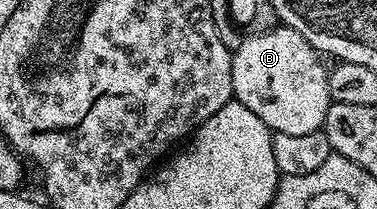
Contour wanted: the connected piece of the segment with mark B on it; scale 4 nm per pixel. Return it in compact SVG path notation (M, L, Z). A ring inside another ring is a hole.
M287 27L268 29L265 33L256 33L253 37L245 36L240 46L232 54L232 95L241 101L273 134L308 135L323 130L326 111L330 104L328 96L328 69L323 65L321 54L298 31Z

